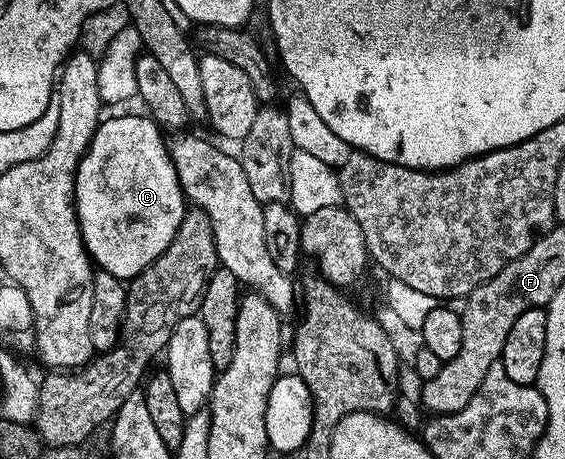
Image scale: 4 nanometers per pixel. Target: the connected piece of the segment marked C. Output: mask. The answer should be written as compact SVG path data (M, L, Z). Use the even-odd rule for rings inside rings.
M142 113L142 115L116 115L113 119L105 118L98 125L98 129L86 149L86 153L80 159L80 163L76 167L76 220L80 223L80 236L84 241L84 247L88 251L88 257L99 270L110 273L114 277L125 281L131 281L135 279L136 276L141 275L141 273L168 248L170 241L174 241L174 237L178 233L178 229L184 220L184 212L186 210L184 190L180 187L178 173L176 172L174 161L172 160L172 152L166 139L164 143L163 134L165 135L165 132L162 130L161 126L144 113Z

